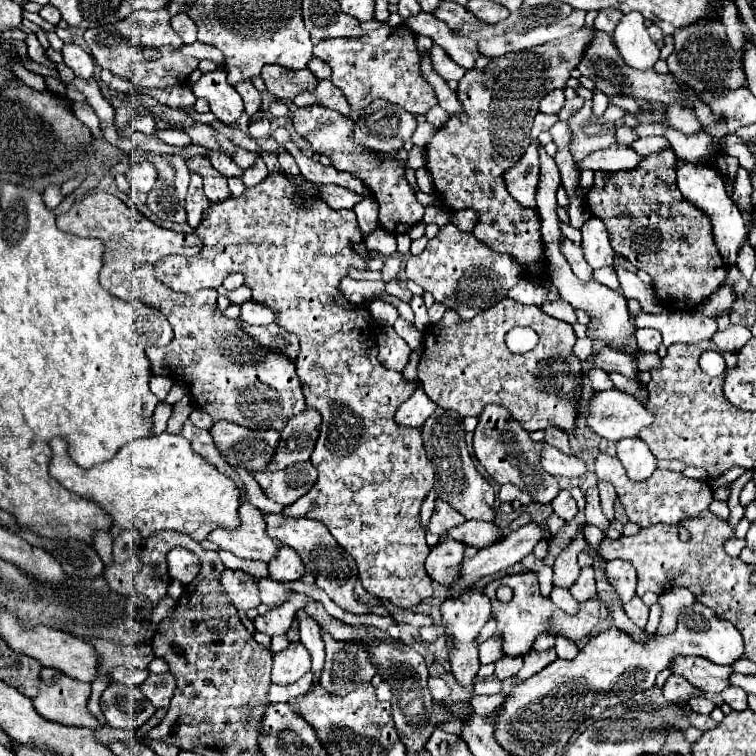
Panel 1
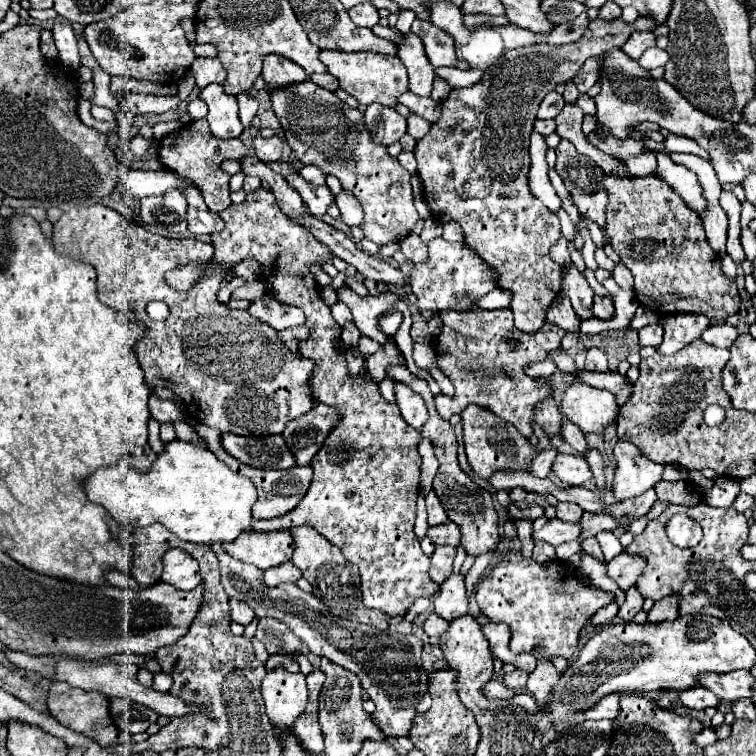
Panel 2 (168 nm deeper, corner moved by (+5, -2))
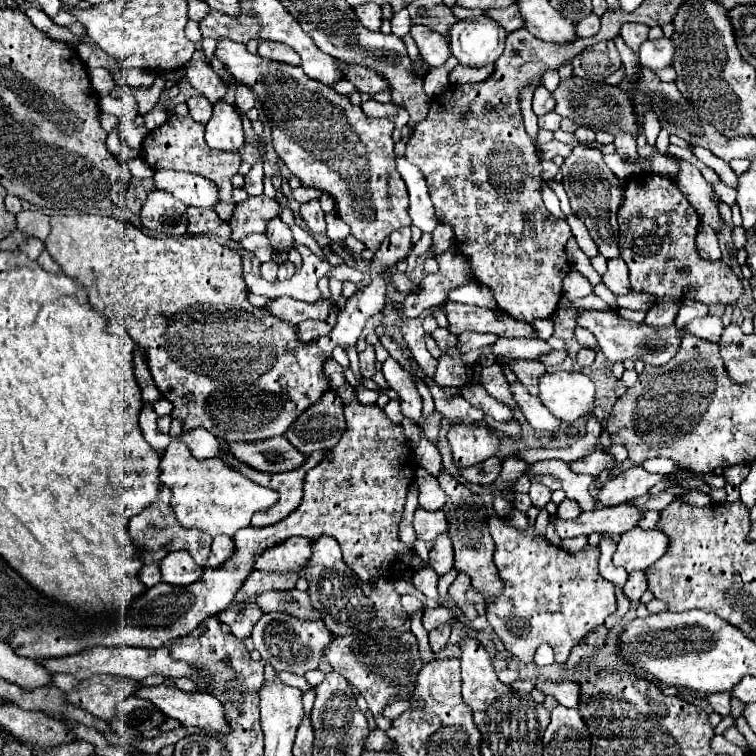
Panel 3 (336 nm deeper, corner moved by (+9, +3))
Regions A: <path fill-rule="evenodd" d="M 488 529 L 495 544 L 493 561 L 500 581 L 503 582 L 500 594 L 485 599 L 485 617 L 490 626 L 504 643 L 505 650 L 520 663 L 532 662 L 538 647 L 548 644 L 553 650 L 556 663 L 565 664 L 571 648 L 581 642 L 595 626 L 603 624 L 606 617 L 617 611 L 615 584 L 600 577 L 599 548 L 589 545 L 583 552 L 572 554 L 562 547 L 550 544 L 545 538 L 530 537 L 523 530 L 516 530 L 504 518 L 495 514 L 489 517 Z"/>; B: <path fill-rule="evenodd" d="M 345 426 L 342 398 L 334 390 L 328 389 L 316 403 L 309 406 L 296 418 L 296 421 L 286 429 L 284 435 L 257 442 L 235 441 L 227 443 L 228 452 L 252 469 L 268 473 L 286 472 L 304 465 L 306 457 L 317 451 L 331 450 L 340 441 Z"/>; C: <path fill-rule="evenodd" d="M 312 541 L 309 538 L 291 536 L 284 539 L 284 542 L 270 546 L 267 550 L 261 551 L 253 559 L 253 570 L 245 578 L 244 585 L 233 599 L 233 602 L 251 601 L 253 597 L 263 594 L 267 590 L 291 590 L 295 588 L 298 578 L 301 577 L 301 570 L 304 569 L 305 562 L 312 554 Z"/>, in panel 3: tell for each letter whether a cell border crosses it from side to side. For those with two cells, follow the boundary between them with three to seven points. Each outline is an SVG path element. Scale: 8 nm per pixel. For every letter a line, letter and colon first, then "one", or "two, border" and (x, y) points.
A: one
B: two, border (284, 435), (295, 447), (305, 457)
C: two, border (253, 569), (280, 572), (297, 570), (300, 573)

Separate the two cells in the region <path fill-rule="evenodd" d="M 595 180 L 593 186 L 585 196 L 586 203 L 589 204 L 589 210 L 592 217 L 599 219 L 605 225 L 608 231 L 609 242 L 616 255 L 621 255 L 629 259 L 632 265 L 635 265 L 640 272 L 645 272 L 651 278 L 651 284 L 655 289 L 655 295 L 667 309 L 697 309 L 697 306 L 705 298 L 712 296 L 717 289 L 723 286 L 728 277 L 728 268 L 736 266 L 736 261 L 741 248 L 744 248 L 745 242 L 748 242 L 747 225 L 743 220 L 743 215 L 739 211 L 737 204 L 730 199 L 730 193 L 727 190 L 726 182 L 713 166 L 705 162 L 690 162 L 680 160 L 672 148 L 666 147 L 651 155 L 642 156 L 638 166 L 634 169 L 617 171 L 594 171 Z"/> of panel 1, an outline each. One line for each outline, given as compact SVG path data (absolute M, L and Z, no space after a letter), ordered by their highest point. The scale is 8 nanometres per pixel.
M666 147L651 155L642 156L634 169L594 171L593 186L585 196L592 217L599 219L608 231L609 242L616 255L629 259L640 272L651 278L655 295L667 309L697 309L705 298L723 286L728 268L715 246L712 225L705 213L685 200L677 187L675 166L680 161L672 148Z
M680 160L676 163L675 172L677 172L677 187L682 196L685 196L685 200L689 200L690 204L699 208L706 217L709 217L712 225L712 237L714 237L721 260L725 262L727 268L736 266L739 251L744 248L745 242L748 242L748 231L741 211L737 204L730 199L726 182L713 166L705 164L705 162Z

